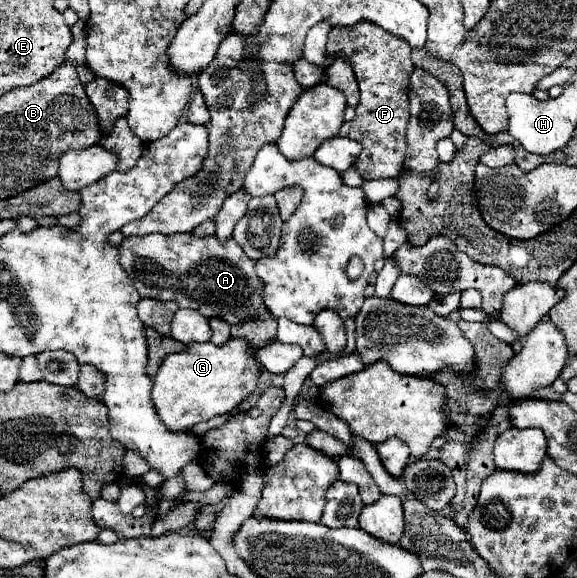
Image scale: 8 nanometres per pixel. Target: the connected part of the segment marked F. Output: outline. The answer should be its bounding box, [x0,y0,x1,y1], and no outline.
[325,20,415,180]

